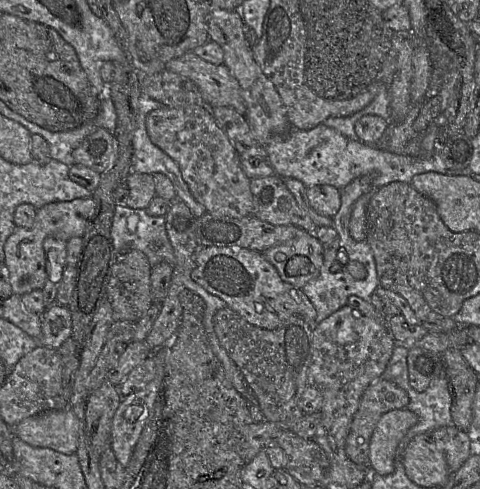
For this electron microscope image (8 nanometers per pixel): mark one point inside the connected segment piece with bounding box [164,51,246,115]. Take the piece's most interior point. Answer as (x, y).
(218, 87)

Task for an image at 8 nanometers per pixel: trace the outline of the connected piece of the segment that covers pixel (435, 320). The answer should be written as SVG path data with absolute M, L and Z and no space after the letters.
M392 182L374 191L366 210L366 242L373 252L379 284L403 297L429 333L448 333L458 328L456 322L435 313L408 282L411 242L404 225L404 209L409 189L407 183Z

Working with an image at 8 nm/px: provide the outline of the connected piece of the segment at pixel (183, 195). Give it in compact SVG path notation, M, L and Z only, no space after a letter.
M146 95L139 98L136 129L133 135L133 171L151 175L160 173L168 177L174 185L177 199L183 201L194 218L197 218L206 213L206 209L193 197L178 164L154 145L147 134L147 115L162 107L163 104Z

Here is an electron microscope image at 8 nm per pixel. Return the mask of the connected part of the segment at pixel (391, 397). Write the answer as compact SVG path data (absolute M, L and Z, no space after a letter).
M380 377L363 393L354 414L346 441L350 460L363 469L370 469L370 440L380 418L391 410L406 409L407 392L393 382Z

